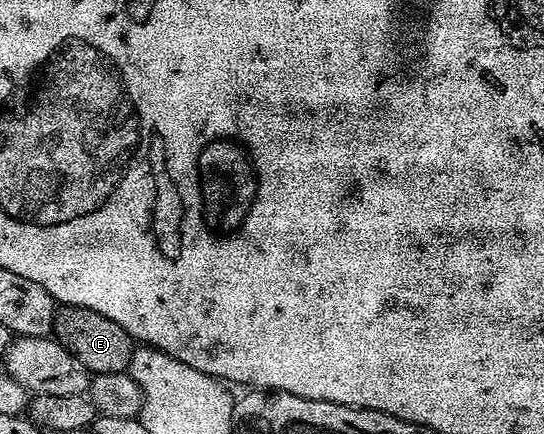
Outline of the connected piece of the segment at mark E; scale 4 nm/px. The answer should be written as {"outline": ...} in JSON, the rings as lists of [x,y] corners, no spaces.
{"outline":[[[58,305],[53,311],[51,334],[90,375],[107,372],[119,374],[129,369],[129,361],[135,349],[135,339],[126,330],[119,328],[115,320],[107,320],[107,316],[91,312],[91,308]]]}

